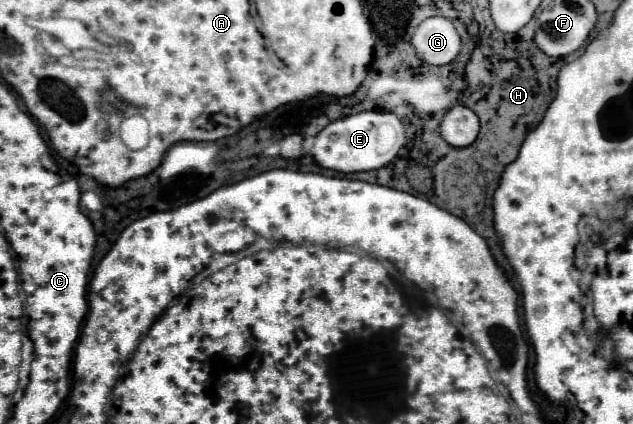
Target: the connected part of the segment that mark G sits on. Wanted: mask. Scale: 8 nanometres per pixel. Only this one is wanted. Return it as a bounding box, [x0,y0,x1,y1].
[410,17,460,65]

